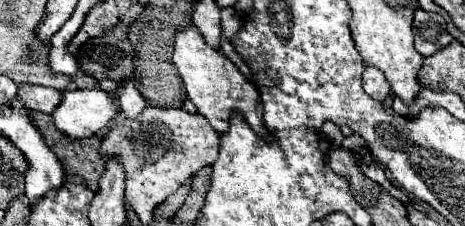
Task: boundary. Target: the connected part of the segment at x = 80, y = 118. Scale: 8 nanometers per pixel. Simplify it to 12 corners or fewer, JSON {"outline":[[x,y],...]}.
{"outline":[[101,88],[63,92],[53,124],[89,138],[119,108]]}

